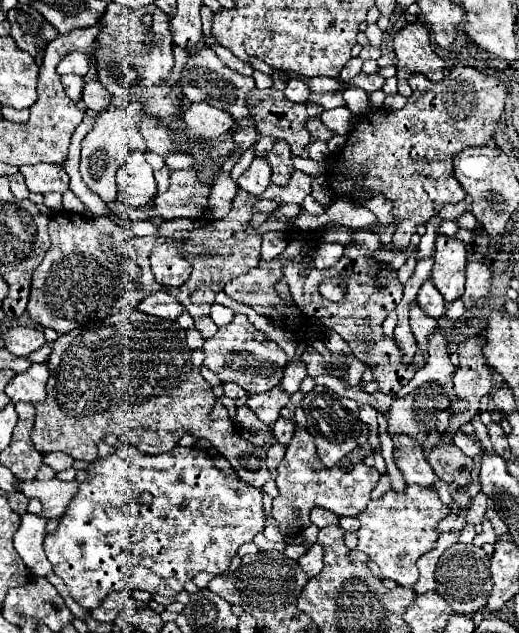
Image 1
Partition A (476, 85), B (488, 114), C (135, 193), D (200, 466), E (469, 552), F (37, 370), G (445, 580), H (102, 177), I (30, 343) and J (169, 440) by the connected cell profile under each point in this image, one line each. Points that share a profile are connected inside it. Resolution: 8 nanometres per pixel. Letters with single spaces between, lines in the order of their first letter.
A B
C
D
E G
F
H
I
J

